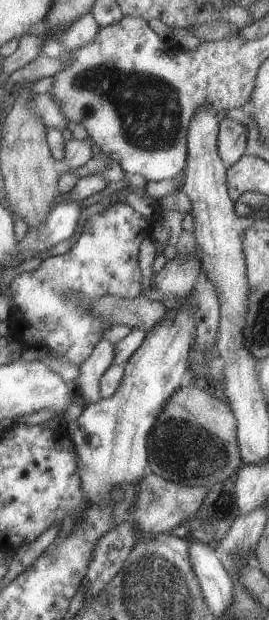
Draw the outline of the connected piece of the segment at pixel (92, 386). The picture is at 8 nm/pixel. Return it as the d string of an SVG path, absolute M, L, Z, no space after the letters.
M99 341L94 351L79 366L79 375L74 388L84 403L97 402L101 397L98 384L101 375L112 365L114 359L114 345L109 341Z

